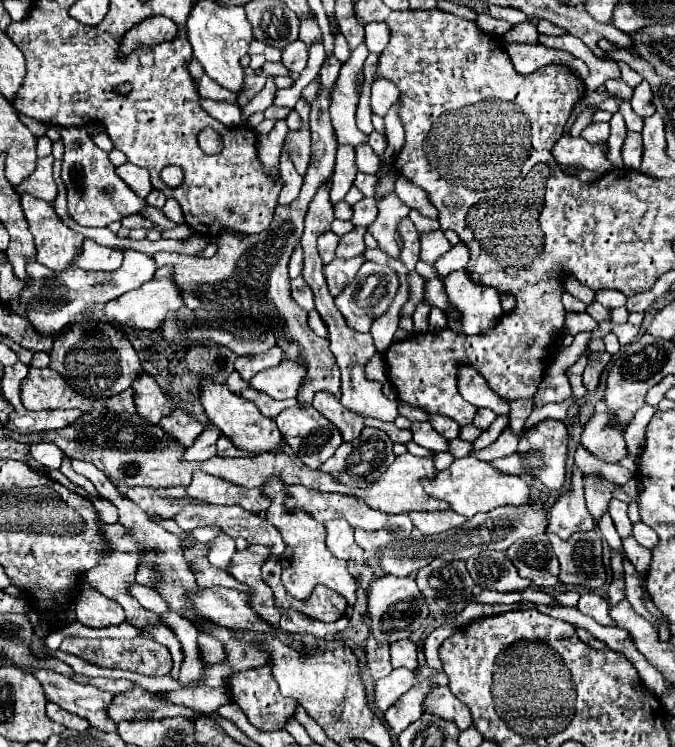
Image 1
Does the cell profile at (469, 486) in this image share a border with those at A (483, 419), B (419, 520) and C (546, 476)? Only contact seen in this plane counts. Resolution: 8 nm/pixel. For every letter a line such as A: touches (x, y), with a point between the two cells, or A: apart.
A: apart
B: touches (459, 513)
C: touches (503, 474)

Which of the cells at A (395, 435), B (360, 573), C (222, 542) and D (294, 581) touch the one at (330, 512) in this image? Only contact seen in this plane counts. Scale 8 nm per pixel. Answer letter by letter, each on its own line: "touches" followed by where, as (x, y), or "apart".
A: apart
B: apart
C: apart
D: touches (298, 508)

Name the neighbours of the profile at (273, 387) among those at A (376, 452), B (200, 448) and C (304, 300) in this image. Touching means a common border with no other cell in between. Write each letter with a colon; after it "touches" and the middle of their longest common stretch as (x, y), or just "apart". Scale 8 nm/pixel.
A: apart
B: apart
C: apart

